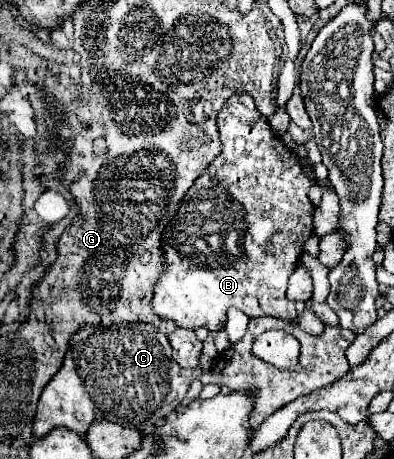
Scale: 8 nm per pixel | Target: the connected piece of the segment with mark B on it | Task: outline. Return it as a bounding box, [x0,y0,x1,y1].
[150,93,314,331]

